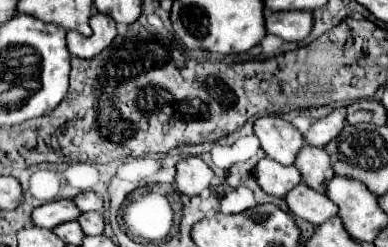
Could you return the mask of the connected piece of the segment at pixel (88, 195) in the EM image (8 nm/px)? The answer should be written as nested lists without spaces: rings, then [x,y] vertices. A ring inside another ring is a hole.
[[[93,191],[79,193],[77,197],[73,197],[73,201],[75,201],[75,205],[79,205],[79,209],[83,213],[87,213],[87,211],[99,211],[99,213],[103,213],[103,199],[97,193],[93,193]]]

